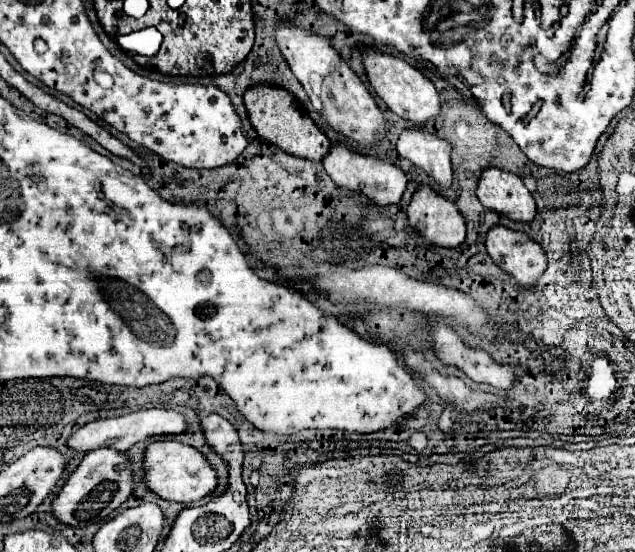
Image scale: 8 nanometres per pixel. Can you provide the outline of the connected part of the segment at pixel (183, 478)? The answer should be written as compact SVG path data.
M156 441L150 443L144 451L144 483L154 495L166 501L192 503L200 501L204 495L214 491L216 473L206 461L206 457L194 447L178 441Z

